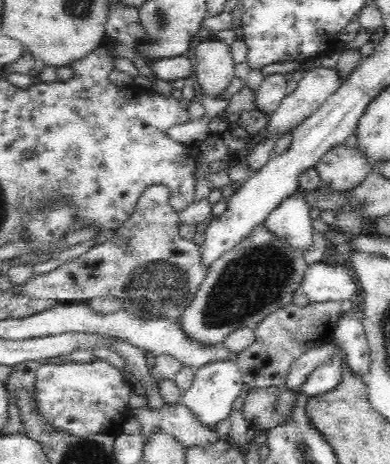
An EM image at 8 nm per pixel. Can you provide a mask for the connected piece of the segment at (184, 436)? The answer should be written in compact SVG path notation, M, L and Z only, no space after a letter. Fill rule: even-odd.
M180 402L165 403L159 410L150 410L147 405L140 410L130 409L131 417L141 423L144 441L157 431L175 436L185 448L206 446L218 440L216 432L204 428Z

